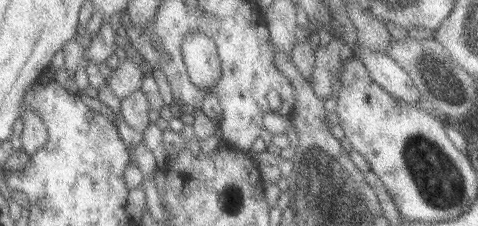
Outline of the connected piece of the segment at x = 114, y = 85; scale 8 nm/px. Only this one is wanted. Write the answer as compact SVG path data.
M126 58L118 62L117 68L111 70L109 77L106 78L106 85L113 96L121 101L123 98L135 93L135 91L140 90L144 74L137 64Z

